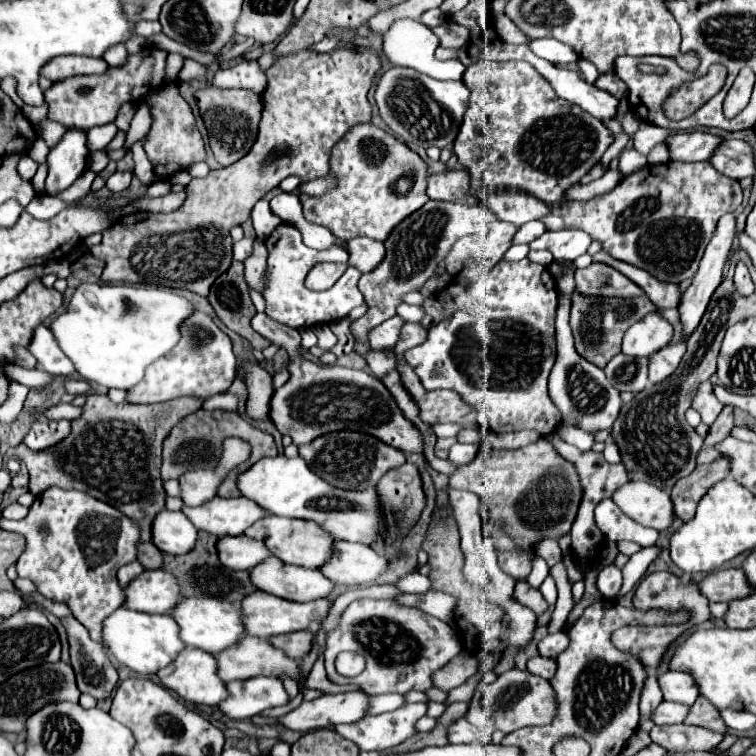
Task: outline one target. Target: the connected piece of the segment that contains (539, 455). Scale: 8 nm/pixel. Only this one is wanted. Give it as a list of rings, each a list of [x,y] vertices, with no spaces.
[[[545,439],[515,451],[501,451],[481,445],[477,457],[455,469],[449,483],[453,489],[475,491],[485,505],[487,523],[497,525],[513,541],[557,541],[571,531],[571,523],[575,521],[581,503],[581,483],[575,465],[567,463],[563,457],[559,465],[559,453]]]

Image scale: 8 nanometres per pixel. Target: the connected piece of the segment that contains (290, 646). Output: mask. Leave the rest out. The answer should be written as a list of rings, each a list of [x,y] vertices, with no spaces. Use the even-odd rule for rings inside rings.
[[[307,631],[275,635],[269,641],[273,647],[279,647],[281,651],[285,651],[285,655],[289,655],[293,659],[301,659],[311,649],[311,635]]]

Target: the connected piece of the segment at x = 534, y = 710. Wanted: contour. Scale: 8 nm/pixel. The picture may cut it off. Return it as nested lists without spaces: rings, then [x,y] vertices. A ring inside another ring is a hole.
[[[509,669],[501,673],[491,685],[479,683],[475,695],[471,697],[469,711],[465,715],[467,719],[471,719],[471,715],[473,717],[479,715],[479,691],[481,691],[481,701],[485,701],[487,709],[491,711],[495,727],[501,729],[503,733],[511,733],[527,725],[545,725],[545,723],[551,723],[551,719],[555,717],[555,693],[551,691],[549,681],[539,679],[529,671]]]

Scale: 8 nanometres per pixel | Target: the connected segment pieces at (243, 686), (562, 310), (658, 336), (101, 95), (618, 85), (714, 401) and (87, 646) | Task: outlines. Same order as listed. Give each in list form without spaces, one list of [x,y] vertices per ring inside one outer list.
[[[257,677],[239,683],[227,683],[227,699],[219,709],[229,719],[251,719],[269,707],[287,705],[289,695],[279,679]]]
[[[569,269],[563,271],[563,275],[557,279],[557,287],[559,287],[561,297],[559,297],[559,309],[557,309],[557,321],[555,321],[557,361],[549,375],[551,401],[563,413],[565,421],[575,423],[577,427],[581,427],[589,433],[595,429],[609,429],[621,409],[619,391],[615,391],[615,387],[611,387],[611,383],[607,383],[605,373],[599,367],[595,367],[593,363],[589,363],[581,355],[577,355],[577,351],[573,347],[573,335],[571,335],[571,327],[569,327],[569,309],[571,309],[571,293],[575,289],[575,279]]]
[[[657,311],[649,313],[625,331],[623,353],[631,357],[649,357],[665,347],[673,337],[673,327]]]
[[[145,47],[143,51],[129,55],[127,63],[123,67],[109,67],[107,75],[87,75],[87,77],[77,75],[77,77],[53,83],[45,91],[45,101],[49,105],[47,117],[65,127],[81,127],[83,131],[87,131],[89,127],[95,127],[95,125],[113,123],[119,107],[127,101],[135,101],[135,97],[133,97],[135,87],[143,87],[151,79],[153,79],[153,91],[157,91],[163,85],[165,59],[167,59],[167,51],[161,51],[157,47],[153,47],[153,49]]]
[[[605,73],[605,75],[599,75],[597,83],[595,83],[599,89],[605,89],[609,91],[611,95],[615,95],[617,99],[623,99],[625,93],[627,93],[627,85],[615,75],[615,73]]]
[[[705,381],[705,383],[699,385],[697,395],[695,395],[691,407],[701,415],[703,423],[707,423],[707,425],[711,425],[711,423],[717,419],[717,415],[719,415],[721,409],[723,409],[723,403],[715,397],[715,393],[713,393],[713,383],[711,383],[711,381]]]
[[[61,617],[67,631],[71,667],[77,677],[77,689],[95,699],[107,699],[117,685],[117,669],[101,643],[95,643],[75,617]]]

